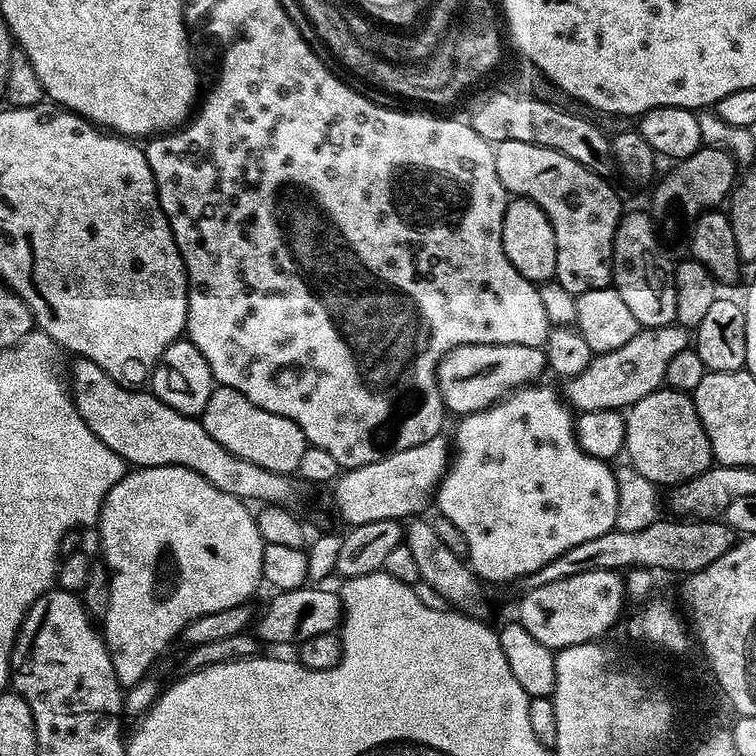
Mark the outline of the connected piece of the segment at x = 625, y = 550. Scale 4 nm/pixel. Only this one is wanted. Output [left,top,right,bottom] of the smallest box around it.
[526,518,738,588]

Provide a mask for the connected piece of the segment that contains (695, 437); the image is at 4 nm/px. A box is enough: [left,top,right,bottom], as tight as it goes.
[624,386,713,486]

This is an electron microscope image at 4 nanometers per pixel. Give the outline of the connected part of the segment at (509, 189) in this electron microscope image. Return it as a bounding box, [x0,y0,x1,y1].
[494,142,622,297]

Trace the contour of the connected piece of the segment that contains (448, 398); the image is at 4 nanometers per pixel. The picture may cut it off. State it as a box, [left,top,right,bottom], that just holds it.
[436,344,546,417]

